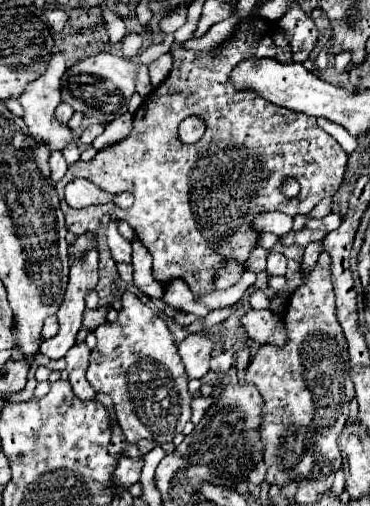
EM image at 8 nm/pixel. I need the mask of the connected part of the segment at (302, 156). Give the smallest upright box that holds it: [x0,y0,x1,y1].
[56,18,348,294]

